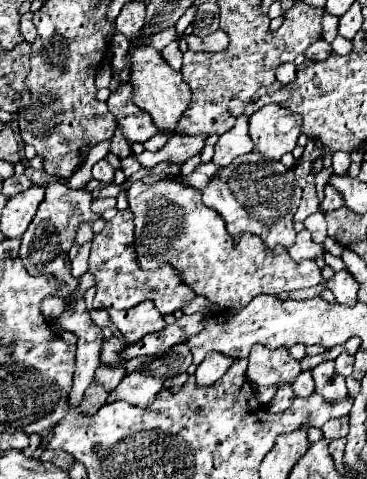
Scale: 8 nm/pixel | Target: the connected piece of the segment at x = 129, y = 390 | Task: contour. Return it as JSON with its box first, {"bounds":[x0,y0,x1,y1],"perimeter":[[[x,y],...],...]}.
{"bounds":[108,344,192,408],"perimeter":[[[176,344],[172,350],[162,356],[154,356],[146,360],[144,370],[134,370],[126,374],[122,382],[108,394],[108,404],[116,400],[124,400],[136,404],[140,408],[152,404],[156,394],[162,390],[164,380],[186,372],[192,364],[192,354],[186,344]]]}

